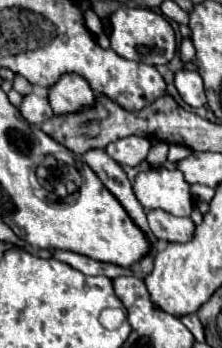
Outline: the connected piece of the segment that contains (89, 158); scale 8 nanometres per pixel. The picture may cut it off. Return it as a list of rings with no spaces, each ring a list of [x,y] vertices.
[[[89,149],[87,153],[83,153],[83,161],[97,173],[97,177],[103,181],[103,185],[121,201],[121,205],[127,209],[127,213],[133,217],[133,221],[147,233],[149,241],[153,243],[153,249],[151,249],[149,257],[143,257],[141,263],[139,263],[141,271],[149,273],[149,269],[153,269],[153,255],[155,255],[157,239],[149,233],[145,209],[137,201],[137,197],[135,197],[135,193],[131,189],[131,181],[127,179],[121,165],[117,165],[103,149]]]

